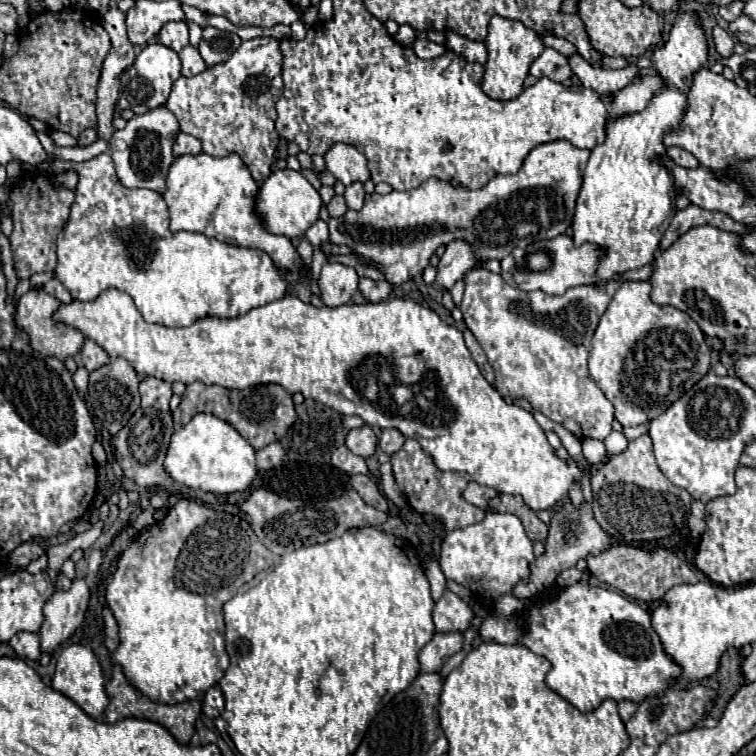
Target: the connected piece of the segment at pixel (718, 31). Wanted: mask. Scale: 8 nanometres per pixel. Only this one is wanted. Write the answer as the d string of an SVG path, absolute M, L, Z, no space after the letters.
M715 26L715 28L713 28L713 42L715 42L715 46L717 46L717 52L719 52L723 58L729 58L729 56L733 54L733 46L735 46L733 36L731 36L727 30L723 30L721 26Z

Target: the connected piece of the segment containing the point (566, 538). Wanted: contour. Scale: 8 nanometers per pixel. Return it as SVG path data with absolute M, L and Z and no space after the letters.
M565 502L565 506L557 506L557 510L553 510L551 524L549 524L549 536L545 544L547 550L543 556L535 558L533 564L529 564L529 578L513 586L513 596L519 600L535 598L539 592L543 592L555 582L559 572L573 568L577 560L589 554L599 554L601 550L605 550L605 546L611 546L611 538L609 534L605 534L605 530L601 530L597 520L593 518L591 504L583 504L581 508L575 508L571 502Z

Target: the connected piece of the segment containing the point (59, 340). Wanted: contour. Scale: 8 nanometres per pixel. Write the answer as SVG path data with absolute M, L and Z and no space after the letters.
M31 288L27 294L23 294L19 298L17 308L15 308L15 322L17 322L19 328L25 328L25 332L29 334L31 346L35 350L41 350L43 354L57 356L59 360L63 360L65 356L75 356L81 350L83 342L85 342L85 336L77 328L53 320L53 314L61 308L61 304L63 304L61 300L57 300L55 296L47 294L45 290Z

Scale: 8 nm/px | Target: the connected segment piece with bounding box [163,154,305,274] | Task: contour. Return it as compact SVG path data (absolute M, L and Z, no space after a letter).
M209 154L177 156L169 168L167 192L163 194L171 214L171 232L199 232L227 244L259 248L269 254L277 270L305 274L303 258L293 242L287 236L275 236L265 230L263 220L255 210L257 192L259 184L237 154L229 154L225 158L213 158Z

